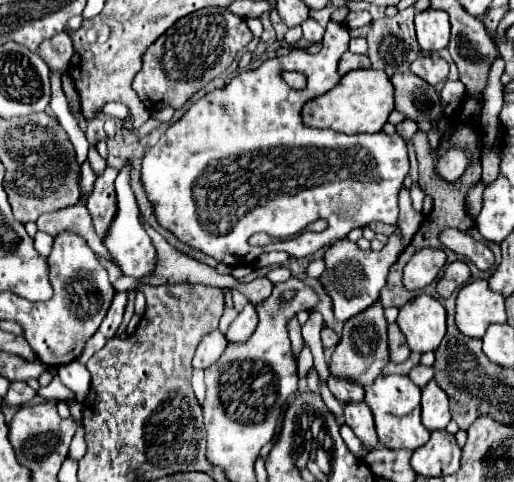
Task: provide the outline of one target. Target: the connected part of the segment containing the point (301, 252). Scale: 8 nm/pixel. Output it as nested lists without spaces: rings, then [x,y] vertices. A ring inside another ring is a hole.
[[[329,22],[327,32],[323,38],[323,46],[317,54],[309,54],[305,48],[293,48],[285,56],[269,58],[255,70],[245,70],[239,76],[235,76],[229,86],[223,90],[213,90],[201,100],[197,100],[181,120],[169,126],[169,130],[161,136],[161,140],[149,148],[143,156],[141,164],[141,184],[145,190],[147,200],[153,206],[155,218],[159,226],[175,234],[177,240],[183,244],[215,258],[221,264],[227,266],[243,266],[253,260],[257,260],[263,252],[279,250],[287,252],[289,256],[303,258],[311,256],[317,250],[329,246],[335,240],[345,238],[353,228],[363,228],[367,222],[385,222],[391,226],[397,226],[399,206],[397,206],[397,194],[401,190],[403,178],[409,172],[409,158],[407,158],[407,144],[399,134],[339,134],[331,130],[317,130],[309,128],[301,120],[301,108],[311,98],[317,98],[325,92],[329,92],[341,76],[337,74],[337,62],[343,52],[349,48],[349,32],[343,30],[343,24]],[[285,70],[297,70],[303,72],[307,78],[307,86],[303,90],[289,88],[279,74]],[[287,150],[295,150],[295,154],[287,154]],[[301,150],[327,150],[327,158],[309,158]],[[265,190],[265,196],[261,198],[261,204],[249,204],[249,212],[241,216],[237,208],[217,208],[217,204],[233,204],[233,198],[247,198],[247,202],[253,202],[253,194]],[[315,220],[327,220],[333,224],[325,230],[325,236],[321,232],[321,242],[275,242],[265,248],[257,248],[249,244],[249,238],[257,232],[267,232],[269,236],[287,238],[301,234],[307,224]]]

